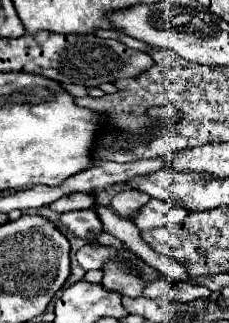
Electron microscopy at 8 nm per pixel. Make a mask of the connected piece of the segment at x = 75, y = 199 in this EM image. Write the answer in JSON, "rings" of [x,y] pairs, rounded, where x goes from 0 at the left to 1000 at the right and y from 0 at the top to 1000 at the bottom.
{"rings":[[[297,601],[297,607],[271,607],[253,625],[227,625],[218,644],[245,650],[245,656],[314,656],[314,650],[367,650],[367,644],[402,644],[419,632],[419,613],[410,601]]]}

